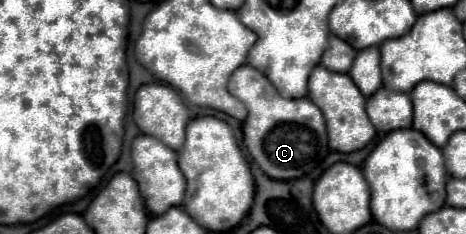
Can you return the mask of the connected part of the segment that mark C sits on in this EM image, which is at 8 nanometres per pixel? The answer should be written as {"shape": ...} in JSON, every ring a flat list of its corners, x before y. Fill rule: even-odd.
{"shape":[[244,64,230,76,230,94,240,98,248,108,244,122,244,144,254,162,274,180,294,180,312,172,330,152,324,116,320,108,308,98,286,100,278,90,260,74,260,70]]}

